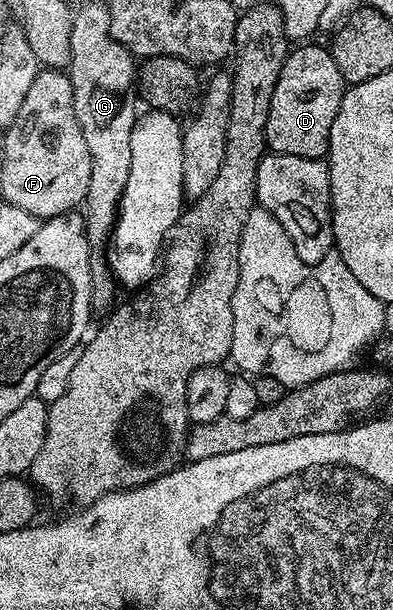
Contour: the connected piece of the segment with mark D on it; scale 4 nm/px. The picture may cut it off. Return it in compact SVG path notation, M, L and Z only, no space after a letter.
M302 43L297 47L299 49L291 48L286 55L286 62L280 71L280 79L276 79L276 87L272 91L272 105L268 107L268 123L266 124L266 147L269 152L283 153L284 155L300 155L308 159L322 159L330 152L330 132L332 131L332 123L336 119L336 115L340 111L340 103L342 97L348 88L346 81L340 75L340 67L336 67L334 62L333 52L329 48L326 49L322 45L308 45L310 43Z

